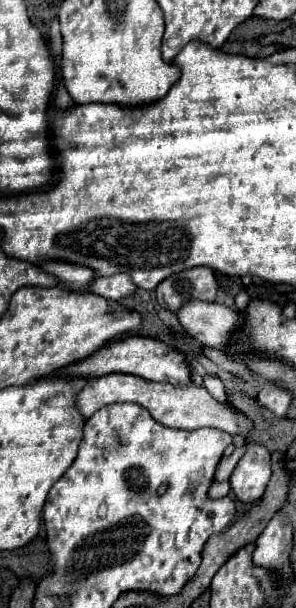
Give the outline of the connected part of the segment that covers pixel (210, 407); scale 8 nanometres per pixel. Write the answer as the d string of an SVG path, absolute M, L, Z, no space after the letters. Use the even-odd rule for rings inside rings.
M111 373L99 379L91 379L75 397L75 405L83 415L83 419L89 419L95 411L111 403L137 403L145 407L155 421L173 429L193 431L201 427L215 427L215 429L223 429L229 435L241 435L235 411L231 407L225 407L217 399L213 399L205 387L197 387L197 385L165 385L135 375Z

